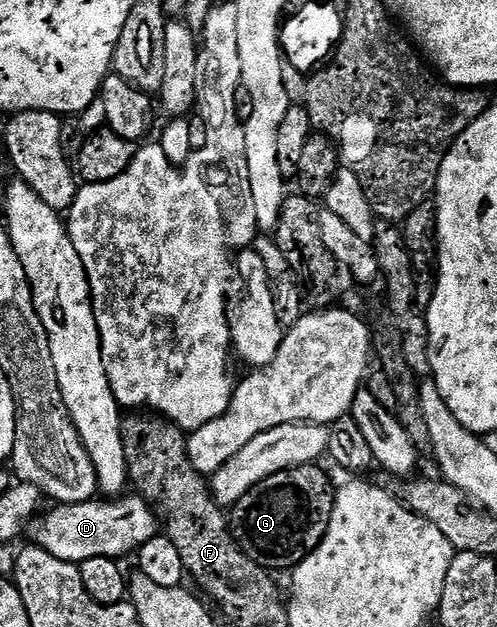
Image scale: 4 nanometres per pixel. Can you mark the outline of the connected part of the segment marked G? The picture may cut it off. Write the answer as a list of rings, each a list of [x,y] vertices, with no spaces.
[[[316,463],[295,466],[263,478],[231,508],[231,527],[237,544],[259,566],[292,570],[304,562],[327,534],[335,506],[335,484]]]

